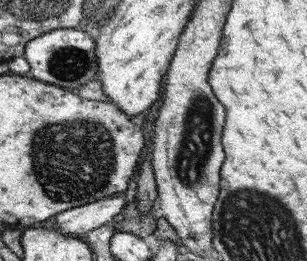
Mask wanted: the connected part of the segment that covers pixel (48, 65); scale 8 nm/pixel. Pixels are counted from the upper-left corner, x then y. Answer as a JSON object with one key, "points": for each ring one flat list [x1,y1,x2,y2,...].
{"points":[[55,28,29,40,24,48,24,57,29,62,29,76,68,91,76,91,97,76,95,35,80,28]]}

